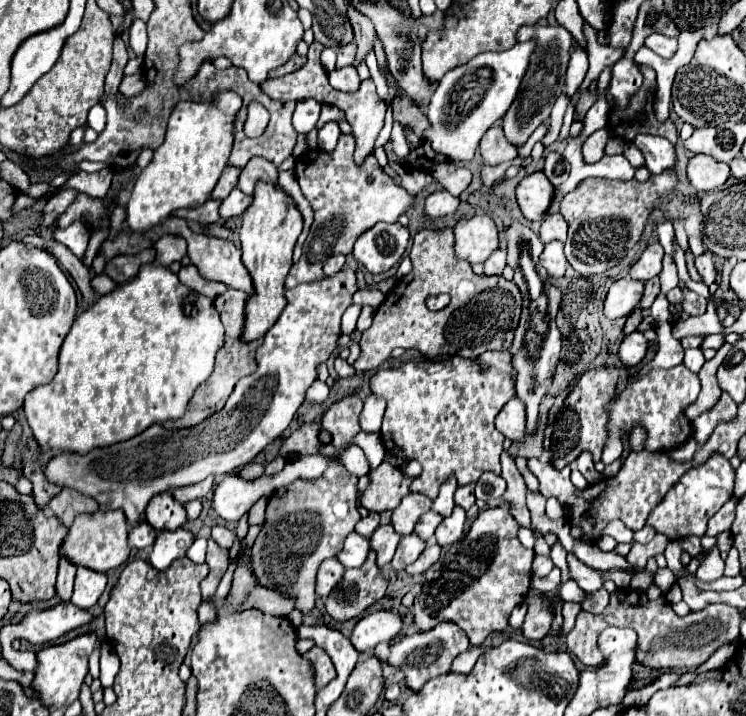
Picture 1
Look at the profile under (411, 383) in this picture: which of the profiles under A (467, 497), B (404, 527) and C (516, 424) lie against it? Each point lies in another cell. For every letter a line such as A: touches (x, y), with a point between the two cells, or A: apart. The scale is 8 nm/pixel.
A: touches (466, 483)
B: touches (422, 493)
C: touches (497, 414)

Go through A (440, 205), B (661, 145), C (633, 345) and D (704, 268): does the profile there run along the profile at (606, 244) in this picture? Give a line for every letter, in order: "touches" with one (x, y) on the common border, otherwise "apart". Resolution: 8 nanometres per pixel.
A: apart
B: touches (663, 171)
C: apart
D: apart

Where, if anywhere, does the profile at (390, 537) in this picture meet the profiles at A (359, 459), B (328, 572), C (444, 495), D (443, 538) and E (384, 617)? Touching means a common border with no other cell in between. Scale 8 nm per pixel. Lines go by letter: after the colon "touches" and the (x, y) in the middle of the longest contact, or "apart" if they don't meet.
A: apart
B: apart
C: apart
D: apart
E: apart

